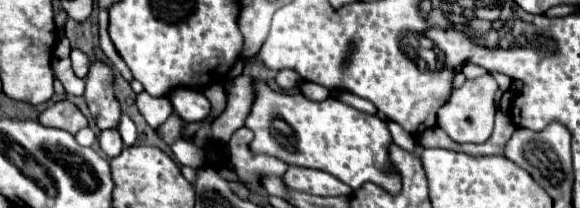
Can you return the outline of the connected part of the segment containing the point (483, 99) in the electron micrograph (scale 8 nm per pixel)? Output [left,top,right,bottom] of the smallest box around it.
[440,73,498,143]

